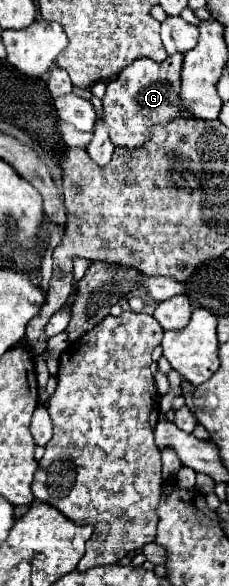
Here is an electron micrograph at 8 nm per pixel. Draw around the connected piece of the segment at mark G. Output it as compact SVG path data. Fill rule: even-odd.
M172 54L164 62L154 62L150 58L134 60L132 66L108 82L108 90L102 98L104 104L104 124L110 132L110 140L120 148L142 148L152 136L152 130L166 126L176 118L190 118L190 112L180 100L180 72L184 54Z

